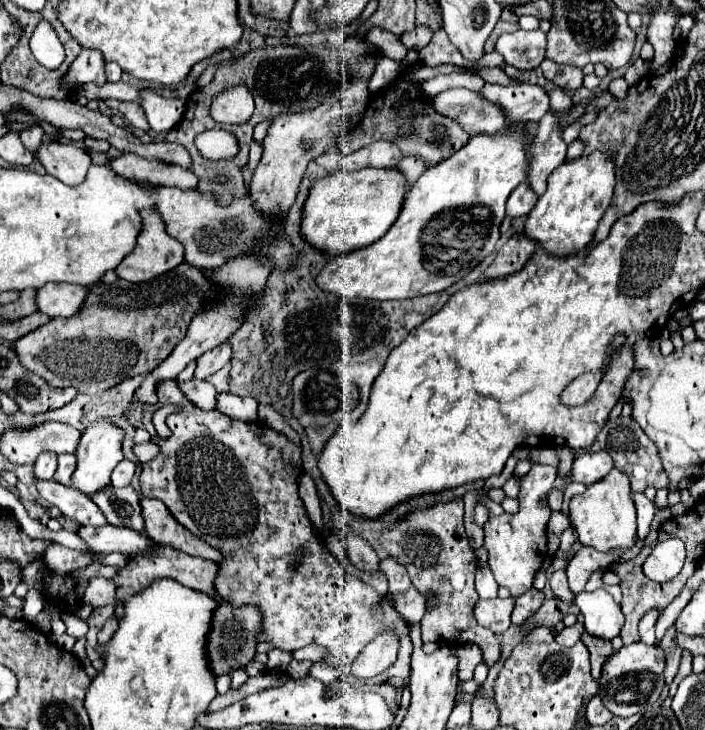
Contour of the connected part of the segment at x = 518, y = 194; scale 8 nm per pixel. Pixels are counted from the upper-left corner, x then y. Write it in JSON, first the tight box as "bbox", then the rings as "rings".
{"bbox":[507,183,537,219],"rings":[[[521,183],[513,191],[513,195],[509,195],[509,199],[507,199],[507,215],[511,219],[525,217],[531,213],[535,203],[537,203],[537,195],[533,195],[533,191],[531,191],[531,187],[527,187],[527,183]]]}

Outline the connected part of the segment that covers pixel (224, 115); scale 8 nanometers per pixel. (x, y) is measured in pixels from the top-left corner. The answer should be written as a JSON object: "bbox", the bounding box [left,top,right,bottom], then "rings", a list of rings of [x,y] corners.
{"bbox":[213,85,253,123],"rings":[[[241,85],[241,89],[235,87],[233,91],[229,89],[217,95],[213,101],[213,119],[217,119],[217,123],[243,123],[253,115],[253,109],[253,95]]]}

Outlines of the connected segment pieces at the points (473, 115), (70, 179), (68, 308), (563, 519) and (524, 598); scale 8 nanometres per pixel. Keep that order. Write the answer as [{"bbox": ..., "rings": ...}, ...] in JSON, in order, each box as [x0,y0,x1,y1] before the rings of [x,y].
[{"bbox":[433,89,503,137],"rings":[[[447,89],[433,97],[437,113],[457,121],[471,137],[479,133],[497,133],[503,129],[503,111],[467,89]]]},{"bbox":[39,141,91,185],"rings":[[[57,141],[39,147],[39,161],[49,175],[57,177],[65,185],[83,183],[91,167],[89,153],[75,145],[63,145]]]},{"bbox":[37,283,87,317],"rings":[[[47,283],[37,289],[37,311],[53,317],[71,317],[81,309],[87,287],[69,283]]]},{"bbox":[549,511,569,535],"rings":[[[553,511],[553,513],[551,513],[551,519],[549,519],[549,529],[551,529],[553,533],[561,535],[565,527],[569,527],[569,519],[567,519],[567,515],[561,513],[561,511]]]},{"bbox":[511,591,545,625],"rings":[[[525,591],[523,595],[519,595],[511,615],[511,623],[515,625],[522,624],[527,617],[531,617],[539,609],[539,605],[543,603],[543,599],[545,597],[543,597],[541,591],[539,591],[539,595],[535,595],[535,593],[529,595],[529,591]]]}]

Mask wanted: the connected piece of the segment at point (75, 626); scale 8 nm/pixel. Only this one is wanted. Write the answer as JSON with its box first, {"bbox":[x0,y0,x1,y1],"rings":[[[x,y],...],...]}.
{"bbox":[61,613,87,639],"rings":[[[65,613],[65,615],[61,615],[61,619],[65,621],[65,625],[67,625],[67,635],[71,635],[73,639],[83,639],[85,637],[85,633],[87,633],[87,621],[85,619],[81,619],[81,617],[77,617],[77,615],[73,615],[73,613]]]}

